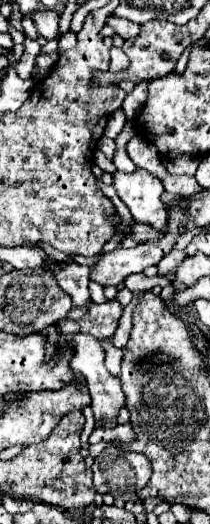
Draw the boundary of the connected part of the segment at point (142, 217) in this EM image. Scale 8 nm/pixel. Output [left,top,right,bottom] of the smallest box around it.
[112,167,168,229]

